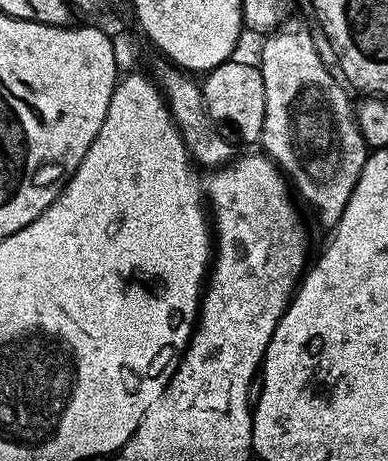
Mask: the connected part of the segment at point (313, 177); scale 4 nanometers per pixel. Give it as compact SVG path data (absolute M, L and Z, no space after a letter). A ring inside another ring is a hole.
M292 21L281 22L277 29L263 39L264 47L260 50L258 65L266 88L266 116L259 145L263 153L275 162L298 198L300 193L299 201L309 202L313 212L320 217L321 224L332 228L342 216L354 192L354 184L358 184L358 176L362 176L362 168L368 159L370 147L360 135L353 103L348 103L349 91L341 85L335 73L332 75L324 67L320 50L316 47L311 32L302 23Z

